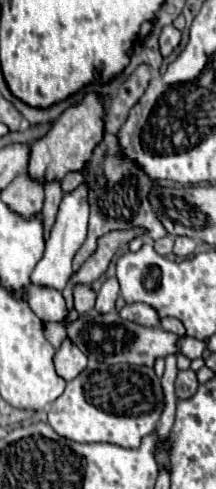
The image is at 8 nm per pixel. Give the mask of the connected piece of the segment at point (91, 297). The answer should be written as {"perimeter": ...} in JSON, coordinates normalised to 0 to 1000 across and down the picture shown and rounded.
{"perimeter":[[[361,579],[343,587],[343,632],[361,640],[398,640],[435,628],[435,616],[444,616],[444,595],[426,591],[426,583],[380,583]]]}

